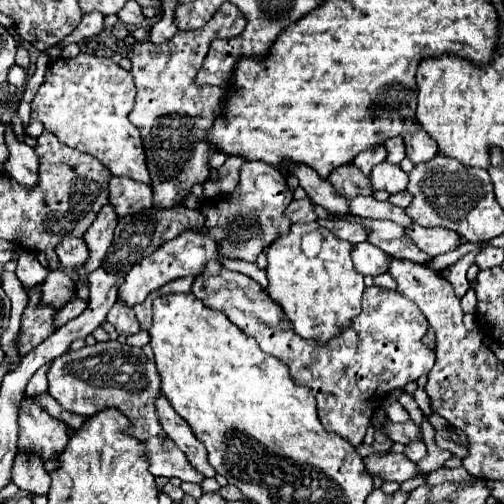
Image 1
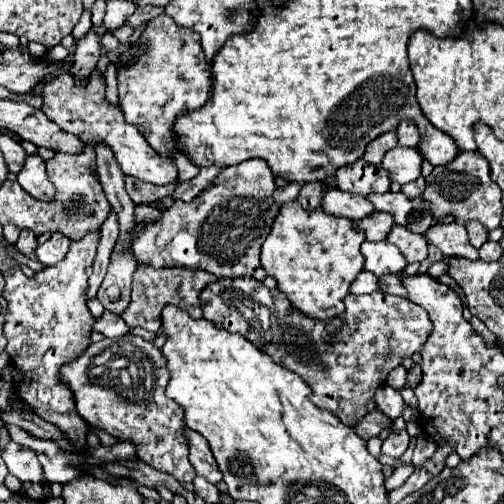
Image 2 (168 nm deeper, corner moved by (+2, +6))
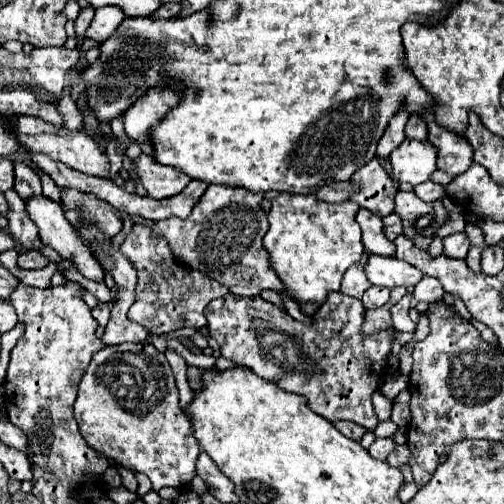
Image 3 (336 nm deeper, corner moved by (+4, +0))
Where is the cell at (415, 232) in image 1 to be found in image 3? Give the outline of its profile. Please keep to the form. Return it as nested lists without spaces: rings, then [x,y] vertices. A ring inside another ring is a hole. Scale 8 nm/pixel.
[[[452,233],[448,237],[444,237],[444,255],[446,257],[454,257],[454,259],[464,259],[468,253],[468,237],[466,233]]]

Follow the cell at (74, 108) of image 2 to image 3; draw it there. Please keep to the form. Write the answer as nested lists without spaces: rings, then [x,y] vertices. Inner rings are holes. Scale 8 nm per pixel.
[[[140,155],[132,161],[132,169],[138,175],[138,181],[144,185],[148,197],[166,199],[178,195],[190,181],[188,175],[178,171],[176,167],[166,167],[156,163],[152,155]]]

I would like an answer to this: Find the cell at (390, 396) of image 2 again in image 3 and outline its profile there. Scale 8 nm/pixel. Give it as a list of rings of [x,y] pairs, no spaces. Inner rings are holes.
[[[376,391],[372,397],[372,403],[374,403],[374,411],[376,411],[378,421],[388,421],[392,415],[392,399],[388,399],[386,395]]]

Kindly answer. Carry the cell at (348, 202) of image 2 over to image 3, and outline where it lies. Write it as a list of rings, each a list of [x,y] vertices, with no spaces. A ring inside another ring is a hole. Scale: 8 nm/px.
[[[360,209],[356,223],[362,227],[362,243],[370,253],[394,255],[394,243],[384,237],[382,219],[378,215],[372,215],[368,209]]]

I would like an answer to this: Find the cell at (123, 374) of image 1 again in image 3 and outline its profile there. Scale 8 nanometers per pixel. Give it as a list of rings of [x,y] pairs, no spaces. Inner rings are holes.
[[[120,343],[102,347],[84,371],[78,387],[78,399],[74,403],[74,417],[86,443],[112,457],[116,463],[130,471],[146,473],[152,481],[154,491],[162,487],[186,487],[196,475],[196,459],[200,455],[198,441],[192,437],[192,425],[178,403],[178,389],[174,373],[164,357],[150,343]]]

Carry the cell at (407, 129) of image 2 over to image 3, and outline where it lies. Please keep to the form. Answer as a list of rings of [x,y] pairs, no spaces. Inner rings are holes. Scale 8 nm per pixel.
[[[412,115],[412,117],[408,119],[406,137],[408,137],[408,139],[416,139],[416,141],[426,141],[426,135],[428,135],[428,129],[426,129],[426,123],[422,121],[422,117]]]

